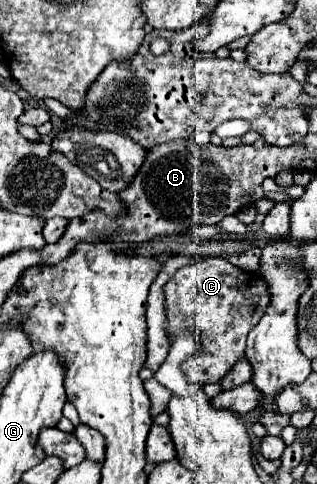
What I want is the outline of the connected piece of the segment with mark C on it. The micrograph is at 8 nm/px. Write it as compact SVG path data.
M203 259L177 269L163 287L165 293L165 333L169 343L177 335L193 333L201 345L199 353L189 357L181 369L189 383L217 383L225 373L245 357L245 337L257 325L269 307L269 287L259 273L233 267L227 259Z

